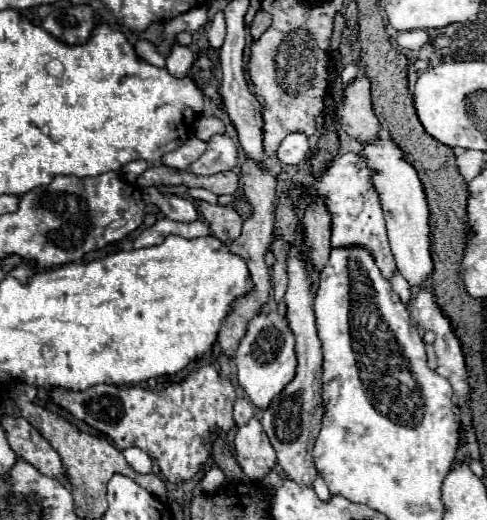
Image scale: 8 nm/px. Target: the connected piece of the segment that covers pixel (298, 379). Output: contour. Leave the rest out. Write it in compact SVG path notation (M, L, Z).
M290 245L288 249L288 291L284 295L286 305L286 317L290 323L290 329L296 337L296 355L298 355L298 371L292 383L288 383L270 403L268 409L264 409L262 415L262 427L268 433L268 439L276 451L278 465L282 471L296 481L298 485L310 487L314 479L318 477L312 449L314 441L322 427L322 345L316 329L316 317L314 317L314 295L312 295L312 281L308 277L306 261L302 259L302 253L296 245Z

